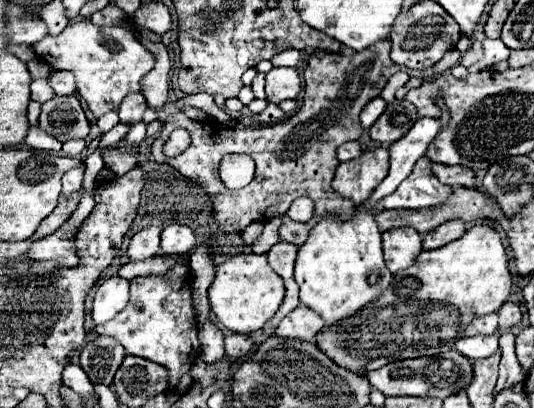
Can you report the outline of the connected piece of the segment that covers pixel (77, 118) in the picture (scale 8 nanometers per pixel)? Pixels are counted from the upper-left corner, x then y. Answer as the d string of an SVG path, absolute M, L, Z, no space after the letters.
M54 97L42 105L40 125L42 131L58 141L70 141L76 137L88 137L90 123L80 107L78 97Z

